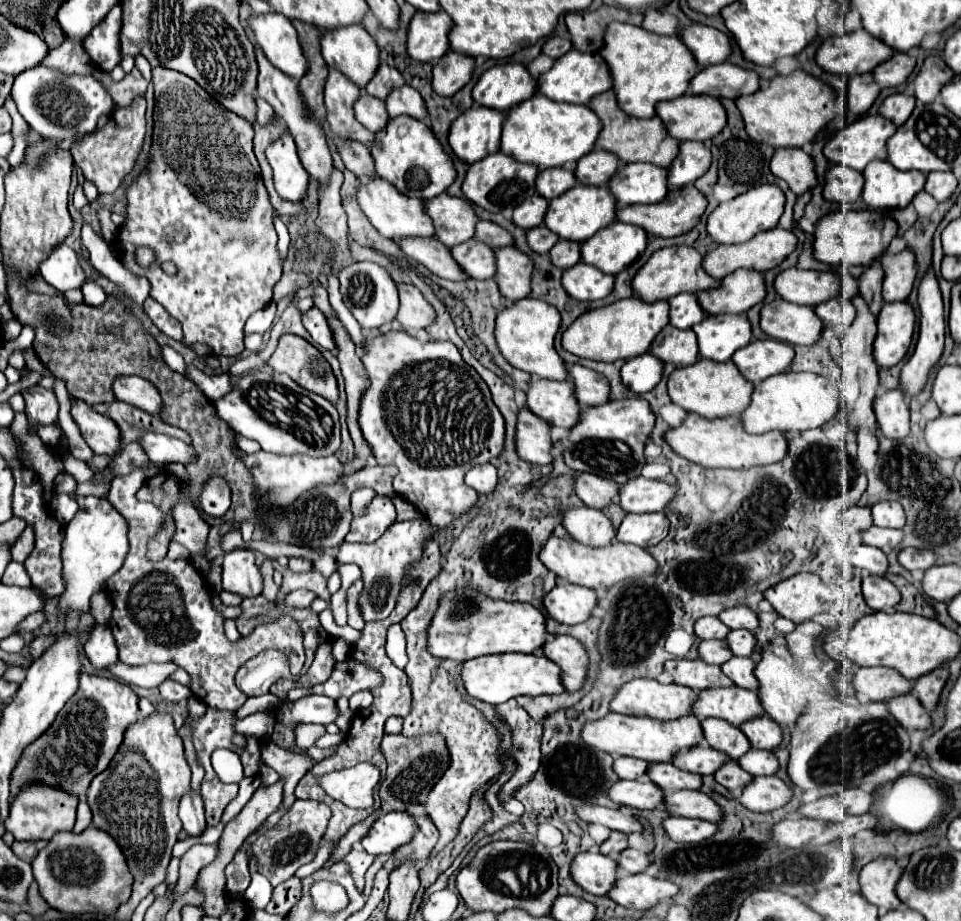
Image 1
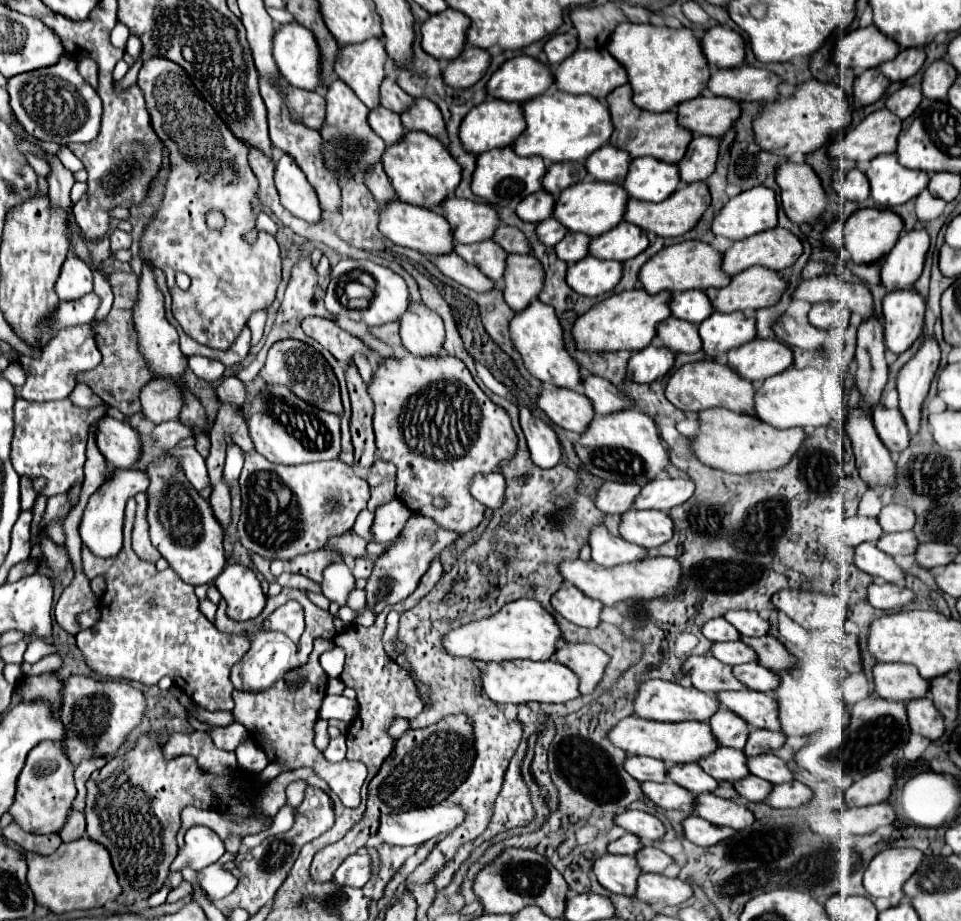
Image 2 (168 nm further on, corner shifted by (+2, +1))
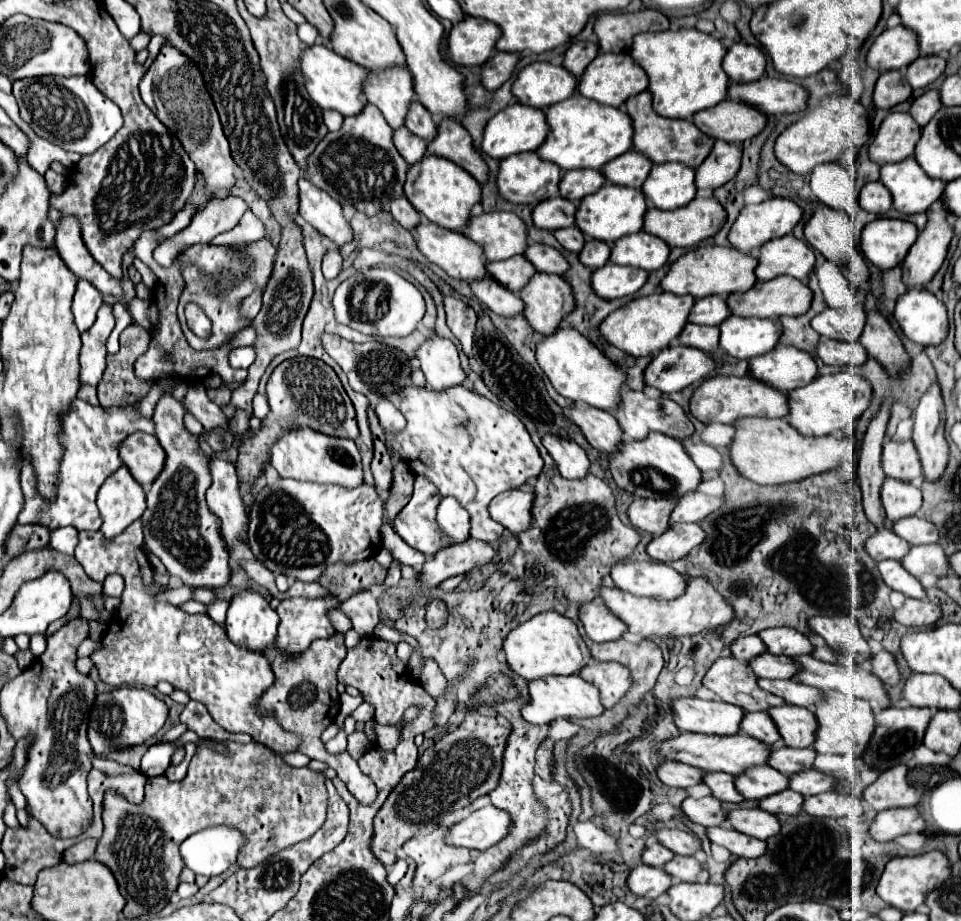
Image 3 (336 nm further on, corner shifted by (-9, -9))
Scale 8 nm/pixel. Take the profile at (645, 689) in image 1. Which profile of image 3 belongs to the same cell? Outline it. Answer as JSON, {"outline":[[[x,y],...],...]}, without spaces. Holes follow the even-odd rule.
{"outline":[[[675,698],[669,704],[673,724],[681,732],[701,732],[731,736],[739,732],[743,710],[727,702],[699,700],[699,698]]]}

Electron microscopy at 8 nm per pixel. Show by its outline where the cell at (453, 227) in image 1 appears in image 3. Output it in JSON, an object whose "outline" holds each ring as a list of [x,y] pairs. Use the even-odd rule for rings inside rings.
{"outline":[[[513,212],[473,216],[463,228],[463,234],[483,248],[483,256],[489,262],[523,254],[527,246],[527,228]]]}

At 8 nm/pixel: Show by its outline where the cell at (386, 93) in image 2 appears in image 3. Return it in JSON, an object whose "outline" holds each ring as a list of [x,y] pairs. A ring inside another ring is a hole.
{"outline":[[[417,100],[411,102],[411,108],[407,112],[405,126],[413,134],[421,136],[423,140],[431,140],[435,136],[435,128],[437,128],[437,124],[431,120],[431,114],[427,112],[427,108],[423,108],[423,104],[419,104]]]}

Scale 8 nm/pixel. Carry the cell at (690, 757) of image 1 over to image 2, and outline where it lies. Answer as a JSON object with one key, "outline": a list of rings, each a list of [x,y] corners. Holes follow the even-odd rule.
{"outline":[[[720,746],[714,754],[702,758],[698,764],[702,766],[704,772],[722,782],[736,782],[750,776],[748,756],[736,748]]]}

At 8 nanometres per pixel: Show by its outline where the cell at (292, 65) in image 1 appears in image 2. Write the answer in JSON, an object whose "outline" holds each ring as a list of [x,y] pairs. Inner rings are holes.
{"outline":[[[298,22],[276,28],[274,60],[292,86],[302,90],[318,90],[322,86],[320,48],[314,34]]]}

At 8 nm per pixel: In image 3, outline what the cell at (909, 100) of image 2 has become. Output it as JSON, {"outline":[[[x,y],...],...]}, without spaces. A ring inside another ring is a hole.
{"outline":[[[927,90],[925,94],[921,94],[919,98],[913,100],[909,114],[913,116],[913,120],[919,126],[925,126],[931,116],[935,116],[935,112],[941,108],[941,100],[939,100],[939,92],[937,90]]]}

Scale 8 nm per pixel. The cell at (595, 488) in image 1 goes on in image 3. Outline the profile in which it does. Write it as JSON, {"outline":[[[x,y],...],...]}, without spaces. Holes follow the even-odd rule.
{"outline":[[[635,498],[627,508],[627,518],[631,526],[659,536],[669,526],[671,508],[673,508],[671,500]]]}

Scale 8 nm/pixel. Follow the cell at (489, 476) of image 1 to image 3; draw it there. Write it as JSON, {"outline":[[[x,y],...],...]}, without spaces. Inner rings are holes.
{"outline":[[[523,484],[521,488],[507,490],[489,504],[489,514],[495,522],[503,524],[513,534],[523,532],[523,528],[529,528],[531,522],[531,504],[533,504],[533,488],[529,484]]]}

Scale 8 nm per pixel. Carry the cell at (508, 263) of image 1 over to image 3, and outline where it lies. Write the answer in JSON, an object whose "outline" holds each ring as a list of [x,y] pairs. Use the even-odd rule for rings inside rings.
{"outline":[[[537,272],[519,292],[525,310],[523,316],[527,322],[543,336],[553,334],[563,316],[569,314],[575,306],[569,284],[555,274]]]}

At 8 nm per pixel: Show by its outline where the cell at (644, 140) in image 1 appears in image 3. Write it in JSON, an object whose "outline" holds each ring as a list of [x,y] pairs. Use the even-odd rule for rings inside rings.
{"outline":[[[645,90],[641,94],[631,96],[625,102],[625,110],[633,120],[633,150],[641,152],[643,156],[651,158],[653,164],[663,164],[663,162],[679,162],[687,164],[689,168],[697,168],[711,152],[713,148],[713,138],[705,136],[699,128],[695,128],[693,122],[689,120],[671,120],[659,116],[651,108],[651,94]]]}

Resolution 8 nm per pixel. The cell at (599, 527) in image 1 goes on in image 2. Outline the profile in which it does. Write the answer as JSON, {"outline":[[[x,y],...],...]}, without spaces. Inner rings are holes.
{"outline":[[[596,526],[590,534],[590,548],[592,548],[592,560],[604,568],[614,568],[620,564],[640,562],[646,558],[646,550],[626,542],[624,538],[612,536],[606,526]]]}

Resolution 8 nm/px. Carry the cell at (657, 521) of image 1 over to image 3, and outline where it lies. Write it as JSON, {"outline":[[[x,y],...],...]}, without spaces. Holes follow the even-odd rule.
{"outline":[[[669,524],[661,536],[653,536],[647,544],[647,554],[657,562],[673,562],[685,558],[705,538],[697,524]]]}

